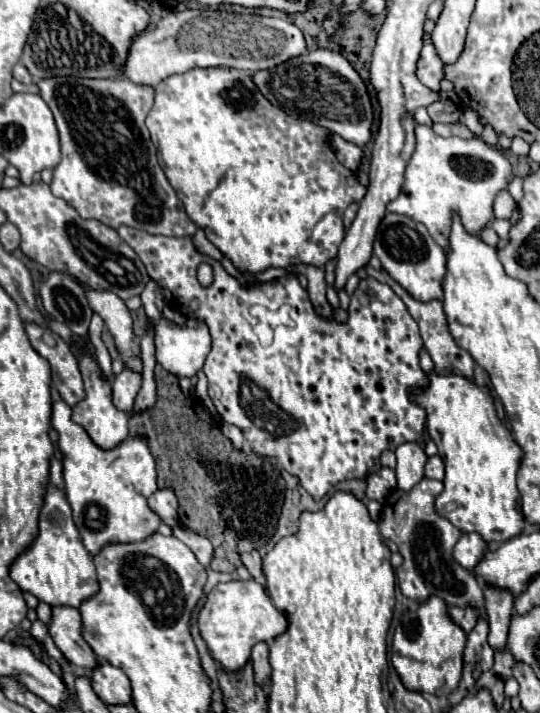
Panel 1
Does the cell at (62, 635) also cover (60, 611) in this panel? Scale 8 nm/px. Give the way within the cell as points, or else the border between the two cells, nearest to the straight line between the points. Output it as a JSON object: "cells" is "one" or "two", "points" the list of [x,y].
{"cells":"one","points":[[58,623]]}

